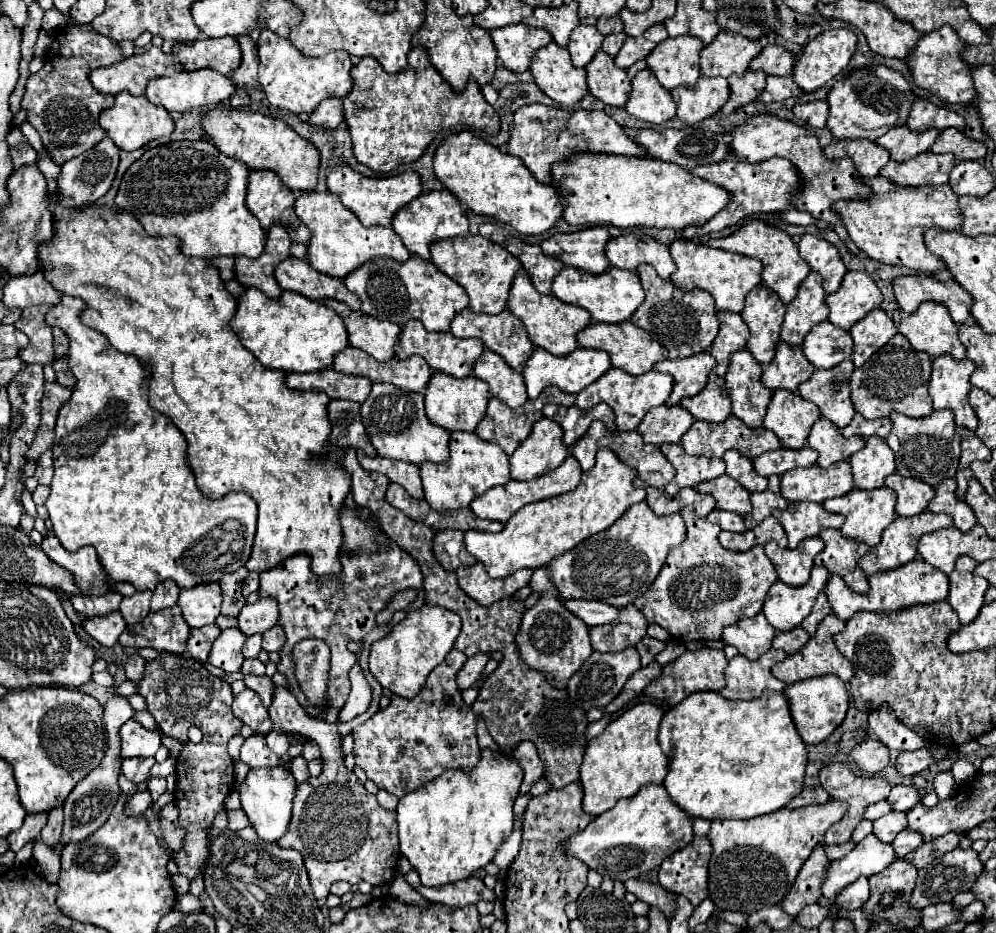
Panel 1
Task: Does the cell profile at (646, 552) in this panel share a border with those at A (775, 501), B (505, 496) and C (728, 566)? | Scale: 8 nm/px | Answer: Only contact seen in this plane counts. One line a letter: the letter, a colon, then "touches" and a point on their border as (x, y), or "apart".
A: apart
B: apart
C: touches (666, 556)

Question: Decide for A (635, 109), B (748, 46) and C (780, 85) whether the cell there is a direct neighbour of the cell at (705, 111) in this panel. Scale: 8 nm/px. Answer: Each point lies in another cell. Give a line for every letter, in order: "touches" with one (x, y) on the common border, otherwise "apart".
A: touches (674, 101)
B: touches (713, 76)
C: apart

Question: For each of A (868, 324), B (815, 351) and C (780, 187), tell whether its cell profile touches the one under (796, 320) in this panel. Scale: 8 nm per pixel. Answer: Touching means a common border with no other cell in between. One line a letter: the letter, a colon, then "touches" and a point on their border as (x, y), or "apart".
A: apart
B: touches (811, 328)
C: apart

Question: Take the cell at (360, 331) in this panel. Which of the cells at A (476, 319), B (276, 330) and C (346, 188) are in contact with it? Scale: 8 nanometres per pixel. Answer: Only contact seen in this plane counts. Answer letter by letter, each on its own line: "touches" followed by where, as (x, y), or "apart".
A: apart
B: touches (340, 317)
C: apart

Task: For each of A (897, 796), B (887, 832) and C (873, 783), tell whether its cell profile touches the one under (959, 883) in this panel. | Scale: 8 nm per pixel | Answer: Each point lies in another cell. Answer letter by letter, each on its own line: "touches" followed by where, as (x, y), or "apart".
A: apart
B: apart
C: apart

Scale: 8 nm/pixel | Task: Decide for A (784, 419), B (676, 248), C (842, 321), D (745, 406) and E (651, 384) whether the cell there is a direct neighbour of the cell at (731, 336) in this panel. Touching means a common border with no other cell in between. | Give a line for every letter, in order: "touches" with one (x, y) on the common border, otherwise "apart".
A: apart
B: touches (728, 310)
C: apart
D: touches (729, 359)
E: apart

